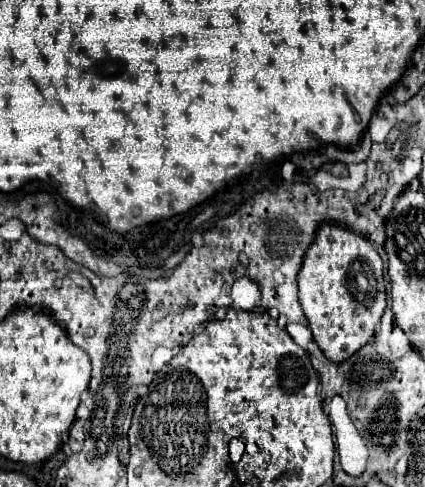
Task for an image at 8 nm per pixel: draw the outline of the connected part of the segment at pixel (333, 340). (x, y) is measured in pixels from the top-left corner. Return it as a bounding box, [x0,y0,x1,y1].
[297,225,387,361]

